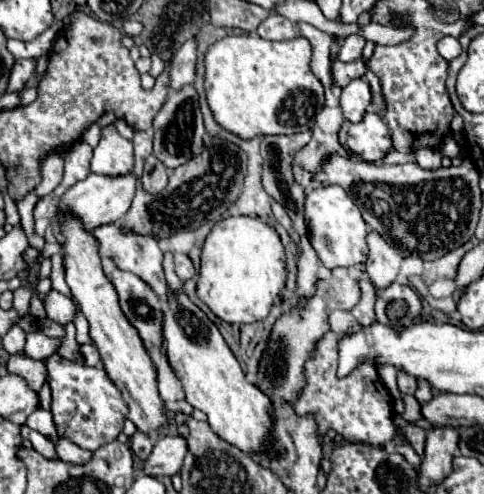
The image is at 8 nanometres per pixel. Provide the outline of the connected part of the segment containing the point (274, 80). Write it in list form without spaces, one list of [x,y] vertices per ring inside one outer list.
[[[230,35],[206,53],[206,99],[214,119],[230,133],[252,139],[256,135],[294,135],[308,131],[314,115],[324,107],[324,85],[310,69],[312,45],[298,35],[288,41],[268,41],[250,35]]]

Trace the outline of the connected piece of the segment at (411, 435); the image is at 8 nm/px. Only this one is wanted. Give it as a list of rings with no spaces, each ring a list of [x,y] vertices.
[[[396,415],[394,417],[394,423],[398,425],[398,427],[402,427],[404,429],[404,437],[408,439],[408,443],[412,445],[412,449],[420,455],[420,457],[424,457],[424,443],[426,443],[426,431],[422,429],[422,427],[412,427],[408,421],[404,421],[400,415]]]

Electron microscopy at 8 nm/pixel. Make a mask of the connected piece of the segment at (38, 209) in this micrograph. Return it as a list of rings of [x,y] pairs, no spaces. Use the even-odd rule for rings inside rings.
[[[58,185],[50,195],[42,197],[36,207],[34,207],[34,221],[36,221],[36,227],[34,227],[34,233],[44,237],[44,231],[46,227],[54,221],[54,215],[58,211],[58,203],[60,203],[60,197],[66,189],[62,185]]]

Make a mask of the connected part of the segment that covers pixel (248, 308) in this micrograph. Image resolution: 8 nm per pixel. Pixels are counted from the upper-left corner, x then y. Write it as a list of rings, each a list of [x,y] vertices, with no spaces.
[[[228,217],[218,221],[210,235],[206,237],[204,249],[202,249],[202,261],[200,261],[200,277],[198,277],[198,297],[210,307],[210,311],[220,317],[222,321],[234,325],[234,323],[254,323],[264,321],[268,317],[272,305],[276,299],[282,297],[282,291],[286,287],[286,255],[284,247],[280,243],[278,233],[274,227],[252,219],[252,217]]]

